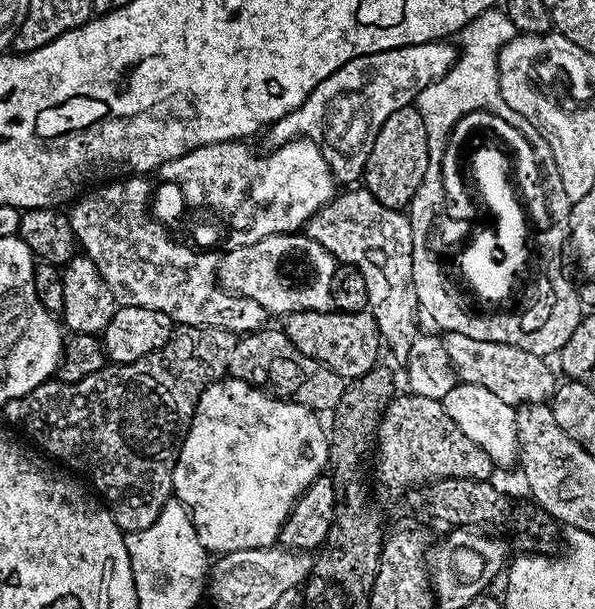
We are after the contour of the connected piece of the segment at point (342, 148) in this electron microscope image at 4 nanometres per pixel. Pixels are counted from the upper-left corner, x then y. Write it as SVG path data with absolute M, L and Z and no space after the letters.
M434 42L357 56L319 82L294 112L269 125L270 145L288 144L298 137L313 140L325 153L334 180L360 181L383 122L395 110L410 107L424 88L443 78L458 55L458 49L449 42Z

